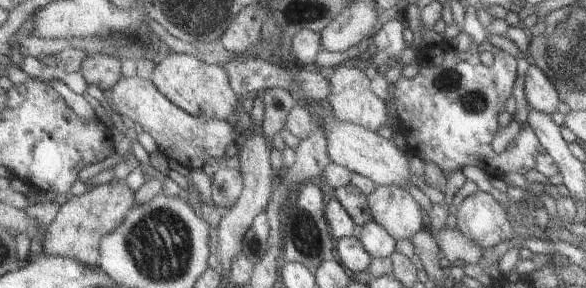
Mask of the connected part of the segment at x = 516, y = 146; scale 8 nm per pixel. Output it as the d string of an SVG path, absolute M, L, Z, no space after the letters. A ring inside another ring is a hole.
M485 40L478 45L478 54L472 54L470 49L466 52L457 51L448 43L447 46L444 43L432 44L430 50L426 54L422 54L416 61L420 62L418 74L411 79L400 76L395 83L393 93L399 114L399 131L405 138L409 150L422 161L435 162L446 178L449 173L470 168L470 165L483 169L492 178L502 177L511 172L524 174L529 169L538 170L540 174L544 174L548 178L559 172L558 165L540 144L527 121L521 124L518 136L514 138L508 148L497 156L492 150L492 139L500 129L498 114L505 110L505 102L512 95L512 88L516 82L516 58L514 56ZM484 50L490 51L494 57L492 64L488 64L488 66L480 61L479 56Z

